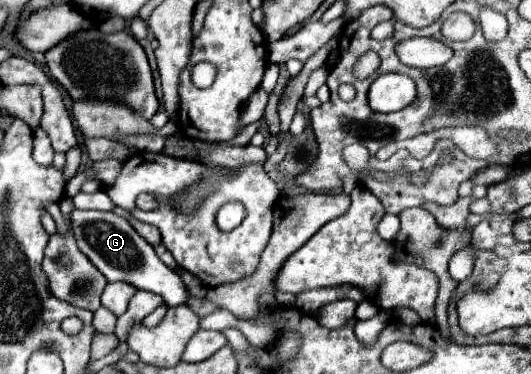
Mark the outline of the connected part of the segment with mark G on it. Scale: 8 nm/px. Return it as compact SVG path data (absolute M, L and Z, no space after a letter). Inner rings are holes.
M76 209L72 213L72 225L74 225L74 237L80 251L94 263L94 267L108 279L108 283L124 281L136 289L156 293L164 299L166 305L186 303L188 291L182 279L158 259L152 245L146 239L142 239L126 219L114 215L112 211L106 213L106 211Z

